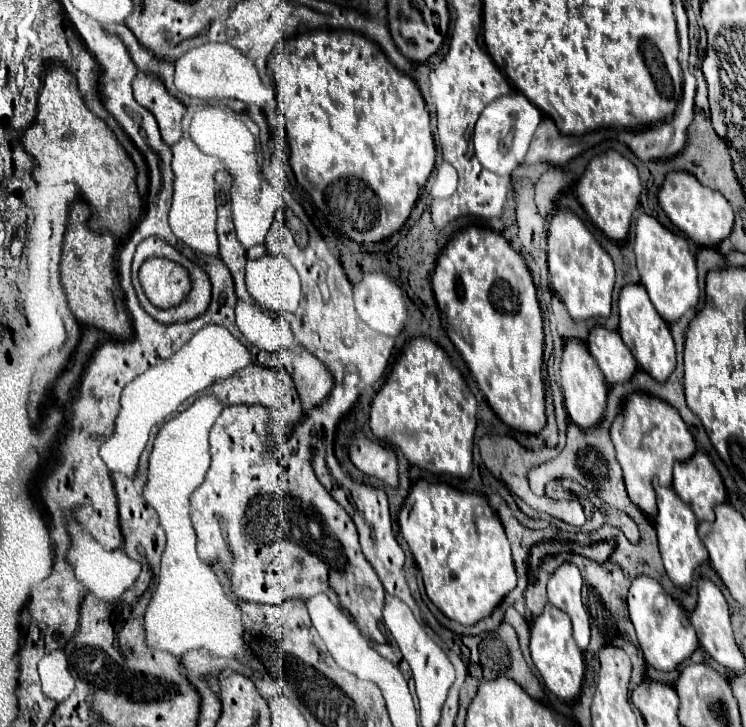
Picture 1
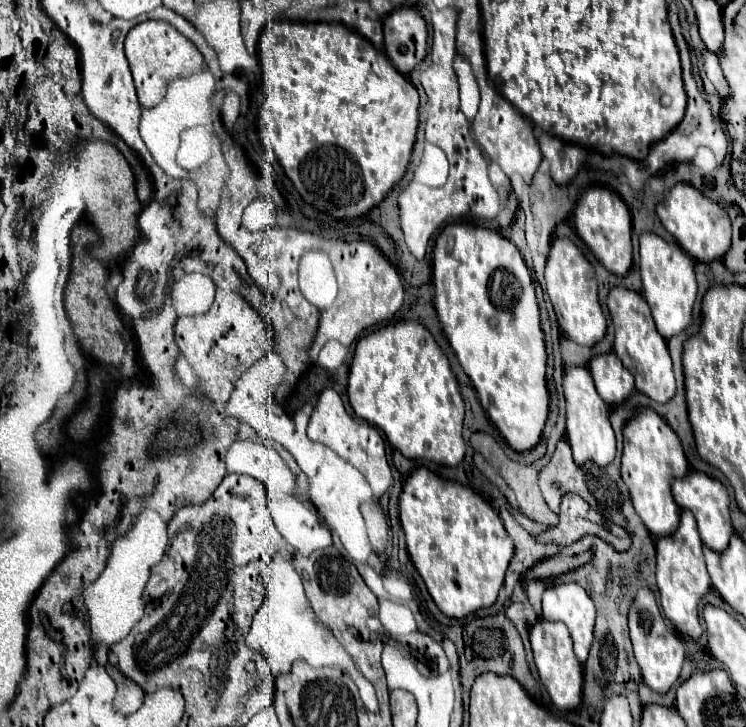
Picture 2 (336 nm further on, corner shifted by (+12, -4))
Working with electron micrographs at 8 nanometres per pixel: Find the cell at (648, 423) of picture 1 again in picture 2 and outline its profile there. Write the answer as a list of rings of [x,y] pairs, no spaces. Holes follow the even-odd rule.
[[[640,408],[624,424],[624,454],[622,454],[622,480],[630,490],[630,498],[636,514],[642,518],[646,528],[654,536],[672,534],[680,508],[676,506],[670,492],[670,478],[682,478],[688,472],[688,462],[676,432],[666,424],[664,418],[656,416],[652,408]]]

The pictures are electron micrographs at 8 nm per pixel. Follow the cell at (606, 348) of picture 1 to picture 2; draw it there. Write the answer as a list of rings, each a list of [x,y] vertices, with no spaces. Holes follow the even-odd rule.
[[[614,352],[594,356],[588,362],[588,370],[596,382],[596,390],[606,404],[618,404],[634,390],[632,372],[618,360]]]

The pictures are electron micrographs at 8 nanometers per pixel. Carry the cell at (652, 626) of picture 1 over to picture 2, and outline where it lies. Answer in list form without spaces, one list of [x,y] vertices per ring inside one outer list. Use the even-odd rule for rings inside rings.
[[[650,588],[638,590],[638,594],[630,606],[630,612],[628,612],[628,626],[630,626],[634,656],[638,660],[638,666],[642,668],[644,682],[656,692],[668,692],[680,676],[680,670],[682,670],[682,664],[686,658],[686,648],[684,648],[682,640],[678,638],[678,634],[664,624],[664,618],[656,604],[654,590],[650,590]]]

